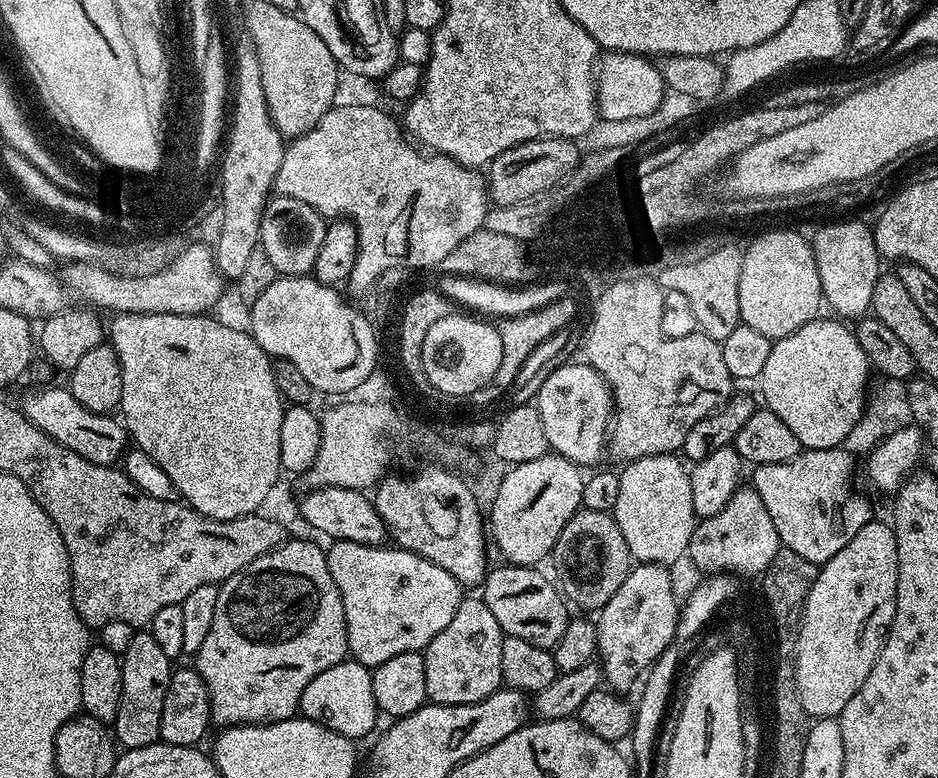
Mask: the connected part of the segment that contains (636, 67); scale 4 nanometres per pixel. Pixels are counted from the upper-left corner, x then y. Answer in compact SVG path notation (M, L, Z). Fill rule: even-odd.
M605 51L598 60L598 71L595 73L598 89L598 116L601 120L620 120L646 118L661 111L660 103L666 95L666 85L659 67L647 56L637 56L635 52Z

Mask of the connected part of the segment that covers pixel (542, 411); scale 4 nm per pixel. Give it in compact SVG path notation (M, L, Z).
M587 362L580 364L564 364L556 368L544 381L539 381L535 389L534 405L541 416L542 427L545 430L546 442L549 449L557 456L564 456L577 466L592 464L600 456L600 447L605 447L610 436L610 421L614 416L614 400L610 395L607 384Z

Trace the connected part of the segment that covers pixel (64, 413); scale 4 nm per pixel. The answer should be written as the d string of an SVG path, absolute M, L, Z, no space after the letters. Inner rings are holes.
M67 386L36 388L18 400L18 407L27 420L34 422L38 430L54 438L54 442L66 446L66 450L74 450L74 454L82 454L82 458L95 464L119 465L129 447L128 430L115 415L86 410L86 406L82 406L78 398L74 398Z

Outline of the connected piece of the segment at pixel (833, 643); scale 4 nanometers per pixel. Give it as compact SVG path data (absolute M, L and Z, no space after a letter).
M874 518L834 558L819 565L814 586L804 603L804 613L800 619L800 630L796 634L794 666L800 671L799 697L806 706L810 718L836 718L840 711L858 694L866 674L874 666L880 647L888 637L894 622L896 595L898 594L898 542L891 523Z

